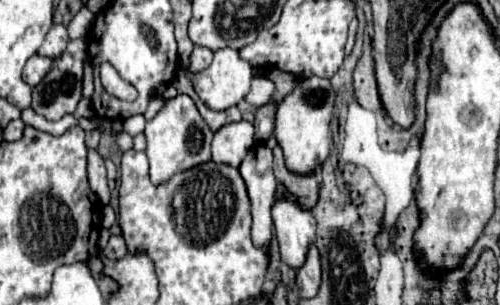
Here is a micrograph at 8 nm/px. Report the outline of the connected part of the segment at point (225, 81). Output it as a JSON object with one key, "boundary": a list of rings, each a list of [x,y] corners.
{"boundary":[[[233,48],[215,52],[211,66],[199,74],[187,72],[201,100],[211,110],[225,110],[245,98],[253,78],[249,62],[241,60],[241,54]]]}

